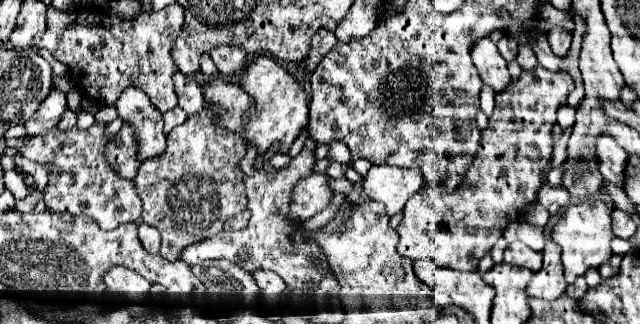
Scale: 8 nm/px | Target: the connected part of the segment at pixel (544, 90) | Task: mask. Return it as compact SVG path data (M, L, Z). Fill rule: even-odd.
M537 65L537 67L531 69L531 71L523 71L521 77L519 77L517 81L511 83L511 89L507 89L507 93L497 93L497 95L495 95L495 109L493 109L493 115L489 117L487 129L481 131L479 149L477 149L477 153L475 153L475 157L473 157L473 165L471 165L469 171L465 173L463 183L461 183L453 193L439 195L439 197L425 197L425 189L421 187L421 189L405 203L405 209L403 209L405 215L403 215L401 225L397 227L397 233L399 233L397 251L399 251L399 255L409 257L409 259L433 259L435 265L453 267L453 269L459 269L459 271L473 271L473 269L477 269L479 259L481 259L485 253L489 253L489 249L491 249L491 247L495 245L495 241L501 237L503 229L505 229L511 221L517 221L517 219L521 217L523 209L535 201L535 195L537 195L537 191L539 191L539 187L541 187L541 183L543 183L543 181L541 181L541 171L543 171L543 167L547 165L547 161L551 159L551 151L553 151L551 129L553 129L553 125L555 125L555 113L557 113L557 109L559 109L563 103L567 103L567 95L569 95L571 91L573 91L573 79L571 79L569 73L565 73L565 71L549 71L549 69L543 69L541 65Z

